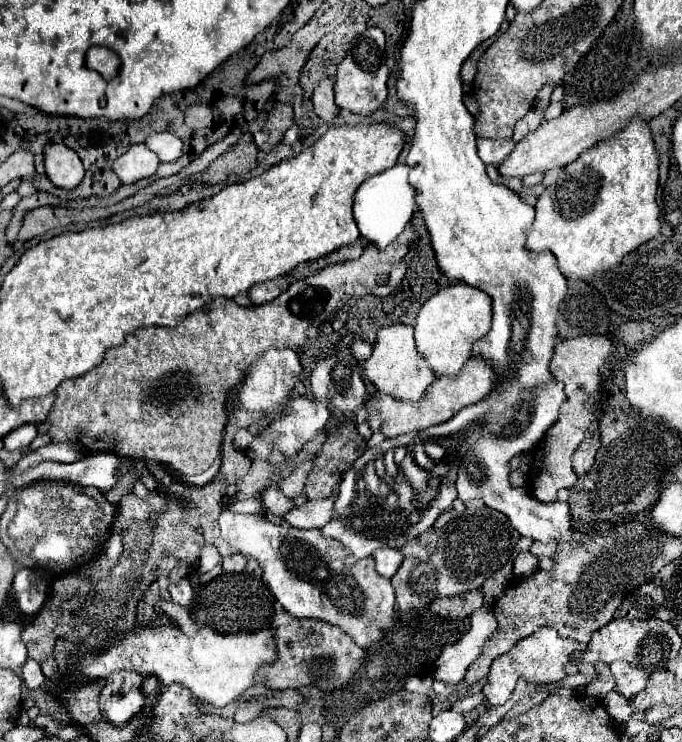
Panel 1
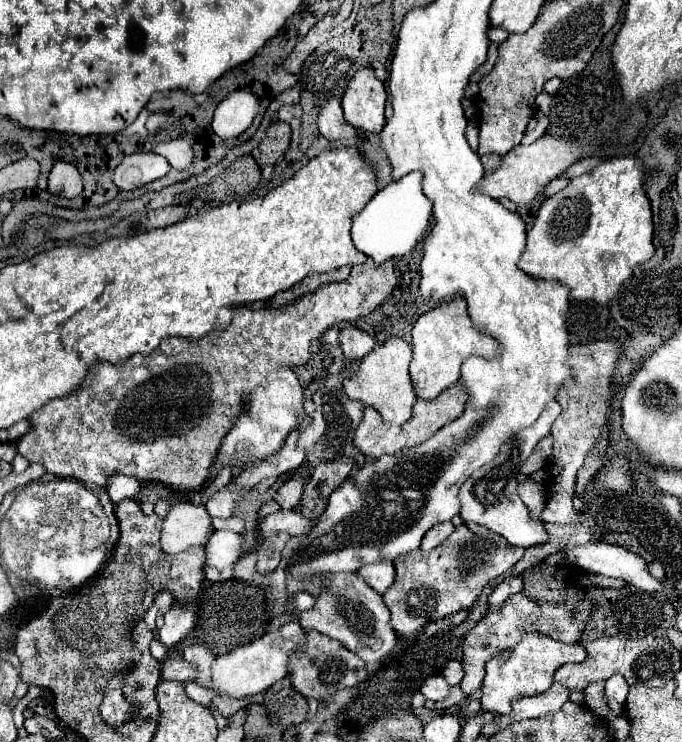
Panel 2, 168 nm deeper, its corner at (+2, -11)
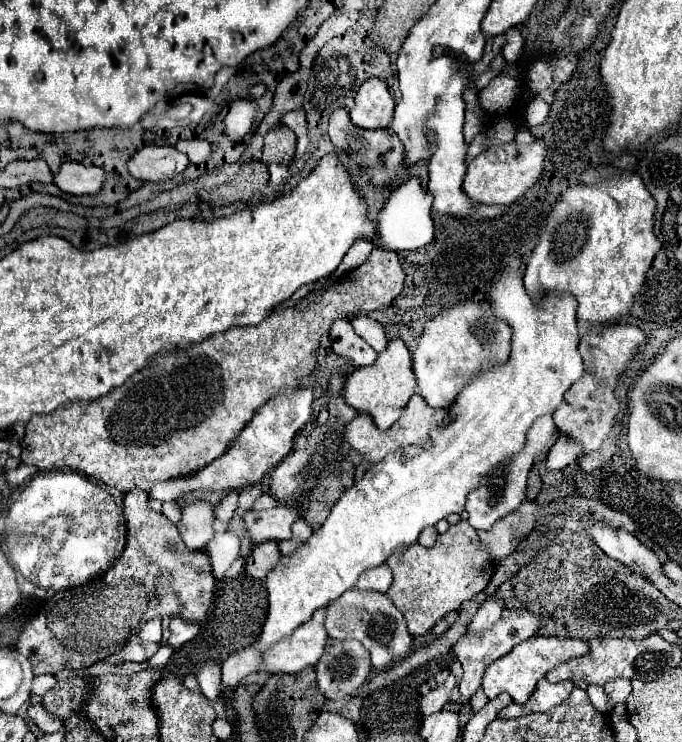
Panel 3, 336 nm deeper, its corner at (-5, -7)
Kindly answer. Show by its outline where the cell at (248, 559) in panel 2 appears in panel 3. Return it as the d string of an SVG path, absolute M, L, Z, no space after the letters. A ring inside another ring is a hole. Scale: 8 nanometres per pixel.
M276 541L260 543L252 549L250 557L246 559L246 571L254 579L266 579L268 571L276 567L278 559L280 559L280 547Z

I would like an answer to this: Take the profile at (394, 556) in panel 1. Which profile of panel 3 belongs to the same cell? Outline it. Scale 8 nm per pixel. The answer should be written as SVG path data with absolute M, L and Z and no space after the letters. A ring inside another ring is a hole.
M378 565L378 567L372 567L366 573L362 573L356 587L358 589L366 589L366 591L386 593L390 585L392 585L392 571L390 571L390 567L388 565Z

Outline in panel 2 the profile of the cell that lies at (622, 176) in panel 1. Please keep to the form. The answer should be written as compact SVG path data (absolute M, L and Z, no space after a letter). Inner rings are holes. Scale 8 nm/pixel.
M635 155L613 157L597 165L589 173L571 179L571 183L545 199L535 225L527 235L525 251L519 259L519 269L539 279L555 279L569 287L573 301L595 301L607 305L625 279L633 275L633 269L651 259L653 247L653 215L643 185L641 159Z

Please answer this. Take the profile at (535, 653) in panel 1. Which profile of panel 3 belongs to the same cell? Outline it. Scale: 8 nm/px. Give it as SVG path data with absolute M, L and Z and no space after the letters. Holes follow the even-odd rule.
M530 637L522 643L518 643L510 653L506 653L504 657L500 657L498 661L494 661L482 679L482 689L488 695L488 699L498 697L502 691L508 691L510 697L518 703L524 705L528 701L528 697L534 693L538 679L542 679L550 669L554 669L556 665L574 659L574 657L582 657L584 653L588 653L588 643L580 641L580 639L560 639L560 637Z

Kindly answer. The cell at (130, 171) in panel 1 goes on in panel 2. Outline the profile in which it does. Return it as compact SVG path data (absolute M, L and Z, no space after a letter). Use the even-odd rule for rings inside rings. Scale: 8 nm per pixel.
M133 153L127 155L113 173L113 183L119 189L135 189L141 185L147 185L155 179L161 179L165 173L169 173L171 167L165 157L155 153Z

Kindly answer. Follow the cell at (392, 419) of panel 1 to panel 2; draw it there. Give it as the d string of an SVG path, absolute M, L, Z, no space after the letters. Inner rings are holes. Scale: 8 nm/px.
M455 383L453 387L449 387L447 391L443 391L437 399L433 401L425 401L425 399L419 399L413 407L413 417L403 423L403 425L387 425L385 421L381 421L381 417L377 415L377 411L373 411L373 407L367 407L363 411L363 421L359 423L357 431L355 431L355 445L369 457L381 457L381 455L395 455L395 453L401 453L403 449L411 449L411 447L417 447L421 445L423 441L427 441L435 431L439 431L443 425L455 421L461 413L463 413L463 407L469 399L469 393L465 391L465 387L461 387L461 383Z

